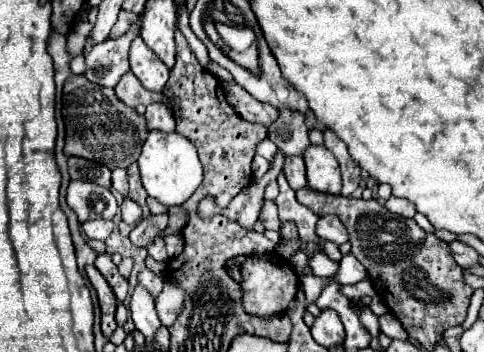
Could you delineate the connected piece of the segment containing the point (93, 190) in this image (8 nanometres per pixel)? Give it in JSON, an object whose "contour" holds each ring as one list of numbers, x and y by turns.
{"contour":[[73,180,69,184,67,204,77,214,79,222,87,222,95,218,111,220,117,208,117,200,111,194,111,190,85,180]]}

